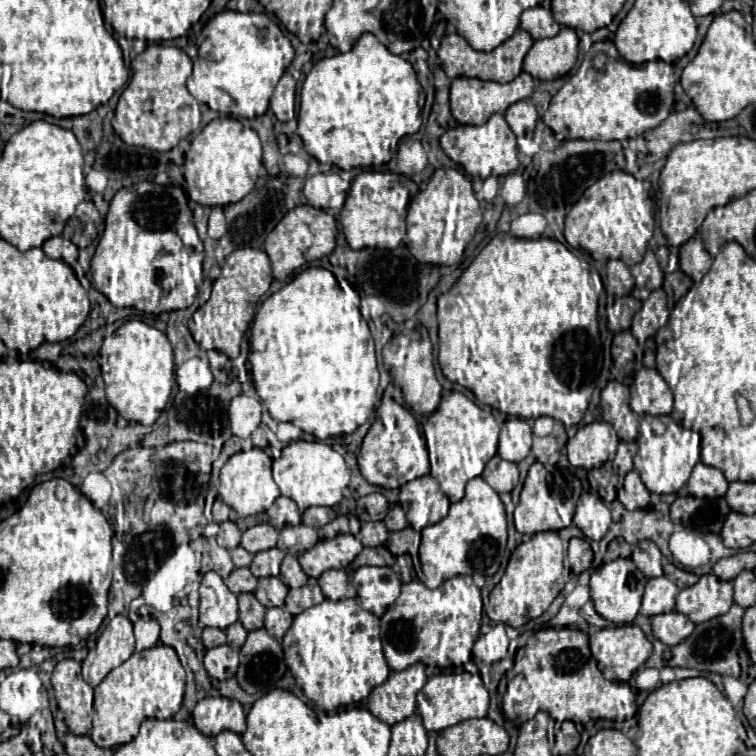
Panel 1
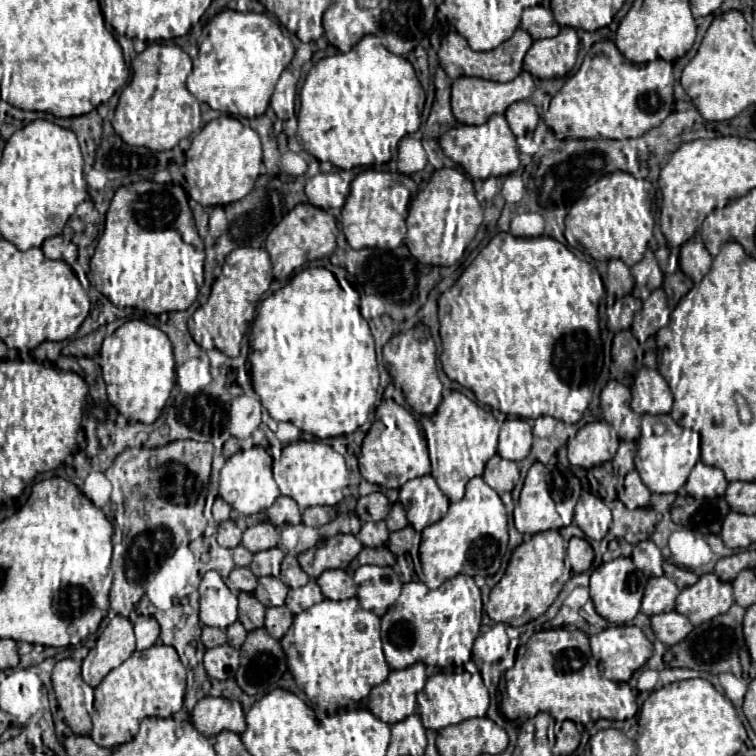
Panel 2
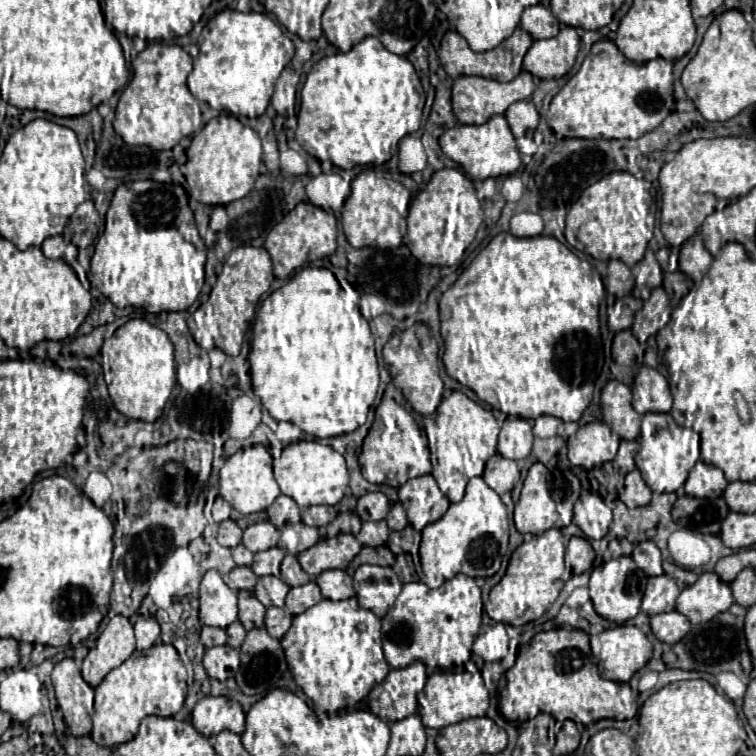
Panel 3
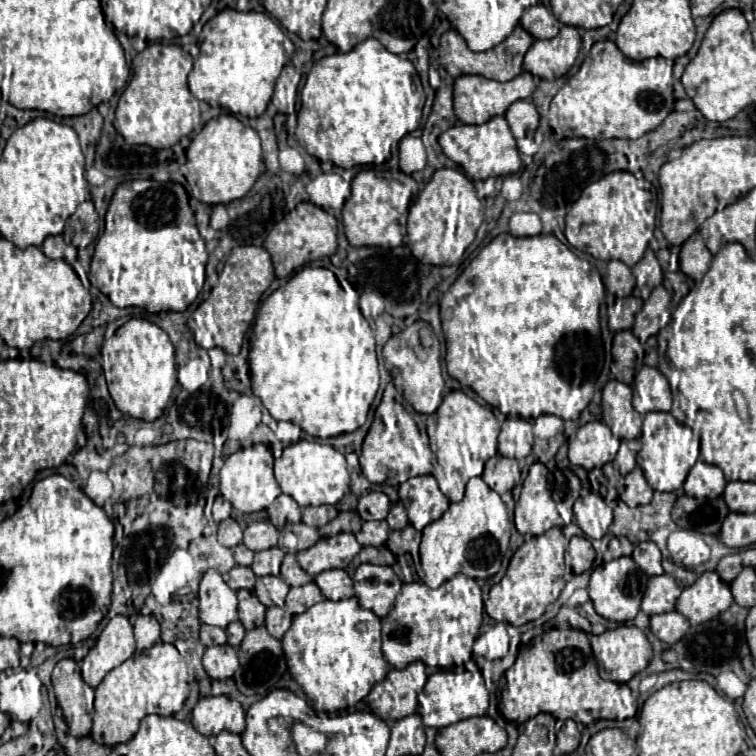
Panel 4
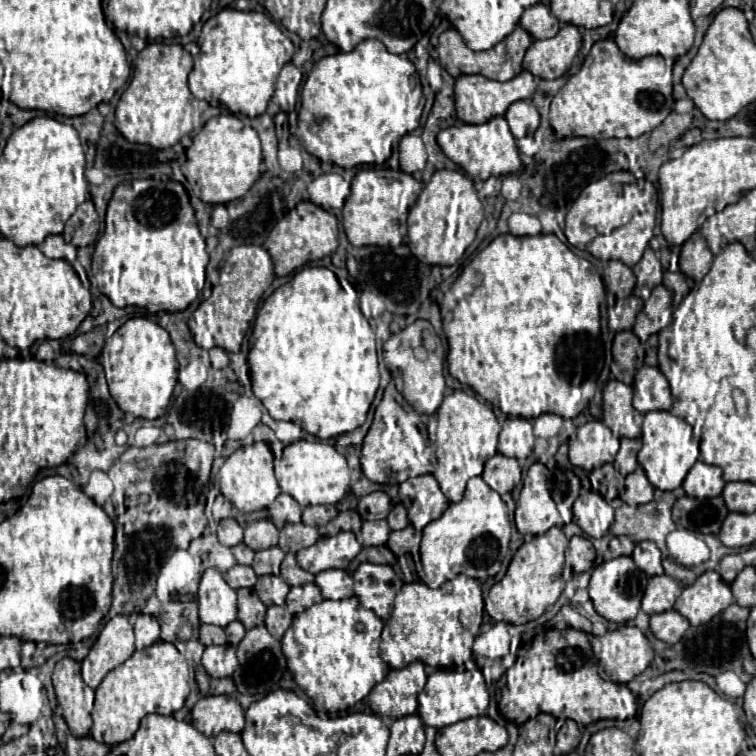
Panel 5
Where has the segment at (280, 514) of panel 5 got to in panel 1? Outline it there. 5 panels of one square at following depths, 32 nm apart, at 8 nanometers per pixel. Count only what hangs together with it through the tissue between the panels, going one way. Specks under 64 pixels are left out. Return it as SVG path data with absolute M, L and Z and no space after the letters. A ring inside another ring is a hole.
M280 496L268 510L266 510L270 524L276 530L282 530L286 524L300 524L300 510L294 500Z

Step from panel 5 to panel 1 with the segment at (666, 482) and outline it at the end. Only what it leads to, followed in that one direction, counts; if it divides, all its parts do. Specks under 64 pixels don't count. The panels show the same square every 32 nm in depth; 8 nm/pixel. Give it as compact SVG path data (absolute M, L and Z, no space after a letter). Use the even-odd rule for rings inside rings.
M644 416L640 422L640 436L636 440L638 454L634 456L634 468L638 470L644 486L656 494L678 492L700 460L700 434L692 432L670 416Z

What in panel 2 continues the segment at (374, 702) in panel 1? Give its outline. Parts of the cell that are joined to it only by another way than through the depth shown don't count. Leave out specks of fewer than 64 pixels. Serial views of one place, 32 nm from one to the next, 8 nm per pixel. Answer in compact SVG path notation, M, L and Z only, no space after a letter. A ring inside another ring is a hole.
M416 662L404 670L392 670L390 676L372 688L368 710L386 724L400 722L416 712L416 694L426 684L426 668Z

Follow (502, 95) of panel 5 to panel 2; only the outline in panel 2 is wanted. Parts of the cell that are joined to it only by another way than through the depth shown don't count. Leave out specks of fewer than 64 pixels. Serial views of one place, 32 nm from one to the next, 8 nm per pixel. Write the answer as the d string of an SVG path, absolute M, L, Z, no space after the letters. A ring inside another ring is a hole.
M520 72L512 82L500 84L484 78L462 76L452 84L452 112L462 124L484 124L492 114L504 114L506 108L518 100L528 100L534 92L534 78L528 72Z

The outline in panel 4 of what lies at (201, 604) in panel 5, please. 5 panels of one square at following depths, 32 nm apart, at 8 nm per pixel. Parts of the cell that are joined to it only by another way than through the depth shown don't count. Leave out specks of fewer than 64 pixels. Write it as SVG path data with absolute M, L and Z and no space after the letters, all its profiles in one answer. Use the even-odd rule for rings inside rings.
M208 570L198 590L199 619L204 624L226 628L236 620L236 592L228 588L222 574Z

